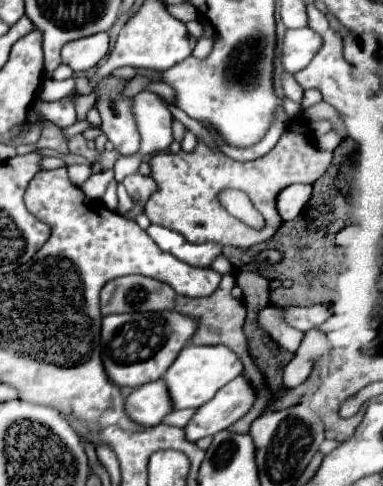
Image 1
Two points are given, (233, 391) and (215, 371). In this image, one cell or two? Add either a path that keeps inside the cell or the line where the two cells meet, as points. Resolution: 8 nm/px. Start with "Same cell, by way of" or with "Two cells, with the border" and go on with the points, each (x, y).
Two cells, with the border (197, 409), (212, 400), (228, 382), (243, 375)

